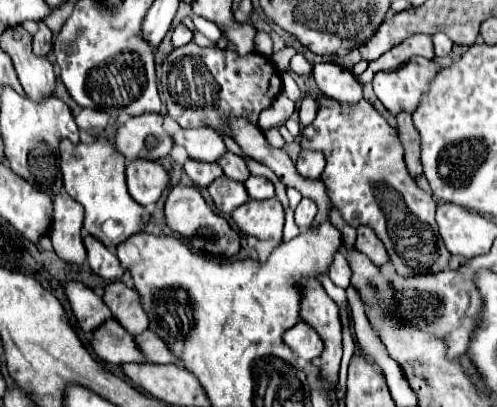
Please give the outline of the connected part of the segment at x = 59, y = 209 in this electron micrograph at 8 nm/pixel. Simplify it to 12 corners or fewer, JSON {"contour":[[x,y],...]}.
{"contour":[[67,193],[55,195],[49,229],[63,261],[87,259],[81,237],[83,207]]}

